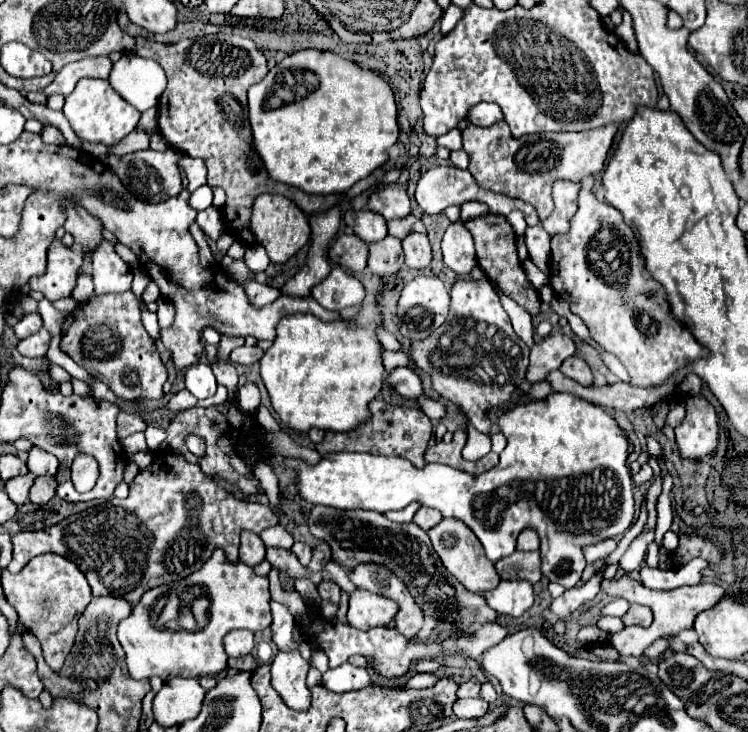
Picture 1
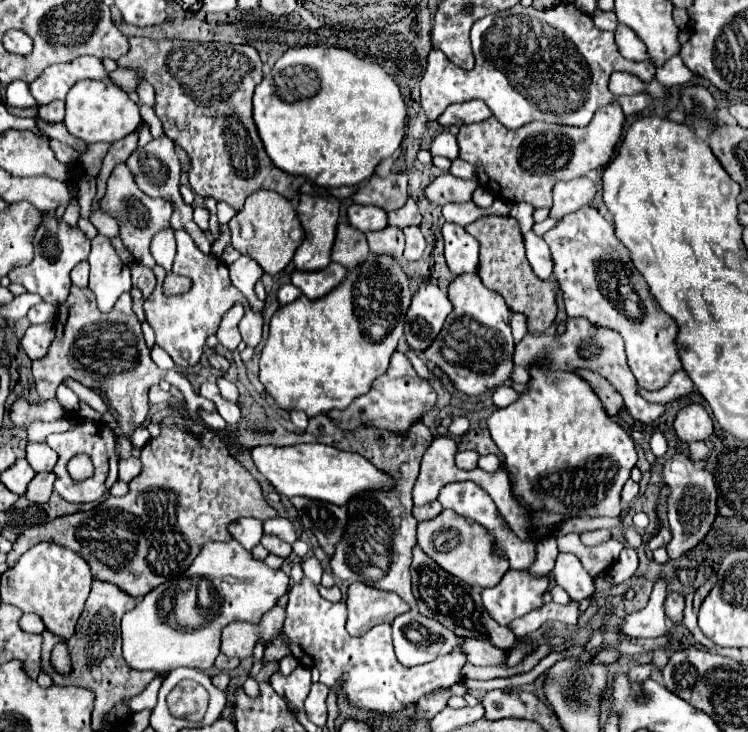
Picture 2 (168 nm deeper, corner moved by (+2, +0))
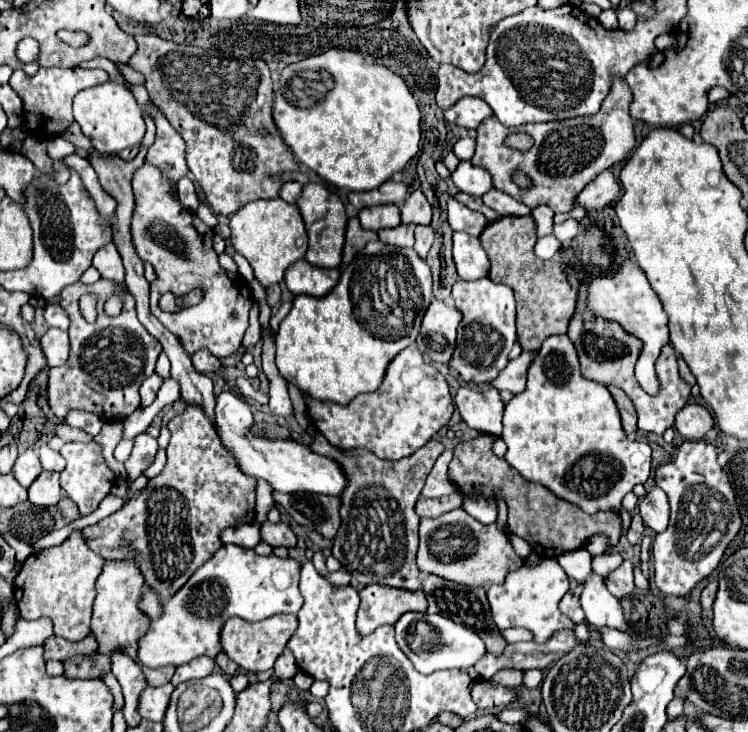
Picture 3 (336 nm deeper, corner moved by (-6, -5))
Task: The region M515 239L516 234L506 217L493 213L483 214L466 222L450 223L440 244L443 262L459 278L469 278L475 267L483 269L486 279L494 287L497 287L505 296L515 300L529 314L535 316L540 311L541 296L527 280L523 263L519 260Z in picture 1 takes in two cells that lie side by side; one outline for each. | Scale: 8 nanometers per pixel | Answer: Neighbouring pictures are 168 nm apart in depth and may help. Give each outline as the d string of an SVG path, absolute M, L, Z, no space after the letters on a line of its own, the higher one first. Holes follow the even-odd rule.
M487 213L462 223L473 236L477 265L478 268L483 269L486 279L494 287L497 287L502 294L520 304L520 307L527 310L529 314L533 316L539 314L539 306L542 302L540 293L527 280L523 263L519 260L517 253L516 234L506 217Z
M462 222L450 223L441 242L443 262L459 278L469 278L477 265L474 239Z

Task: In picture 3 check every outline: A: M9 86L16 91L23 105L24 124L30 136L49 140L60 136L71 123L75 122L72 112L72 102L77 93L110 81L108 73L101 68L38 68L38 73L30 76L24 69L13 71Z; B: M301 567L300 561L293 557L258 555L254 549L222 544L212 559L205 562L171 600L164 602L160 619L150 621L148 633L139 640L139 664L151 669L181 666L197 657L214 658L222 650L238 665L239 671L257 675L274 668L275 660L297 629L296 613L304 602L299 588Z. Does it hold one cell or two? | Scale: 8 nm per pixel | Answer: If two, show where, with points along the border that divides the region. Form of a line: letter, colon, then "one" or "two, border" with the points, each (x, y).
A: one
B: two, border (295, 614), (278, 613), (257, 621), (230, 616), (219, 631), (219, 644), (222, 649)

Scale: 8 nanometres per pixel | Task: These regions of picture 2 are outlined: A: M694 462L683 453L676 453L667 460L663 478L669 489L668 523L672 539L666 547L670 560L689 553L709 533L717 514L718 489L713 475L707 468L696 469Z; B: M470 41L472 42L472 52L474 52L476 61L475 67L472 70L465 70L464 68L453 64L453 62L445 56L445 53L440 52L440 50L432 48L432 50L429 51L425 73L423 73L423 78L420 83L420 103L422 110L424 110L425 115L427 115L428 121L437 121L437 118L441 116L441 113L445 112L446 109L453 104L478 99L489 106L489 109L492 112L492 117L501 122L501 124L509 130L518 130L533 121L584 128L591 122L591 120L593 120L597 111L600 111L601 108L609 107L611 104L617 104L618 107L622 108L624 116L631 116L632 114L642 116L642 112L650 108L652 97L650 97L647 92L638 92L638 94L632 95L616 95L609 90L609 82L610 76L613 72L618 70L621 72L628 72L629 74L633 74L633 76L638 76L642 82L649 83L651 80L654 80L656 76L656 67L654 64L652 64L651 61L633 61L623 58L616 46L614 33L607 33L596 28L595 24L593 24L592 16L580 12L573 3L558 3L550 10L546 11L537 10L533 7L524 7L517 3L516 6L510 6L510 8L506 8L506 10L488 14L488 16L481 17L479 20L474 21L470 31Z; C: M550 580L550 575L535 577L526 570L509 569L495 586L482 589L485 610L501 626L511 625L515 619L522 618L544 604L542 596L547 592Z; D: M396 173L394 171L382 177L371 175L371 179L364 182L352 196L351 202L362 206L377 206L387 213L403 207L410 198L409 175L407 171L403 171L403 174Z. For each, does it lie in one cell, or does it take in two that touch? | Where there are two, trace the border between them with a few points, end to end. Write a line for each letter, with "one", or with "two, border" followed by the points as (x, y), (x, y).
A: one
B: one
C: one
D: one

